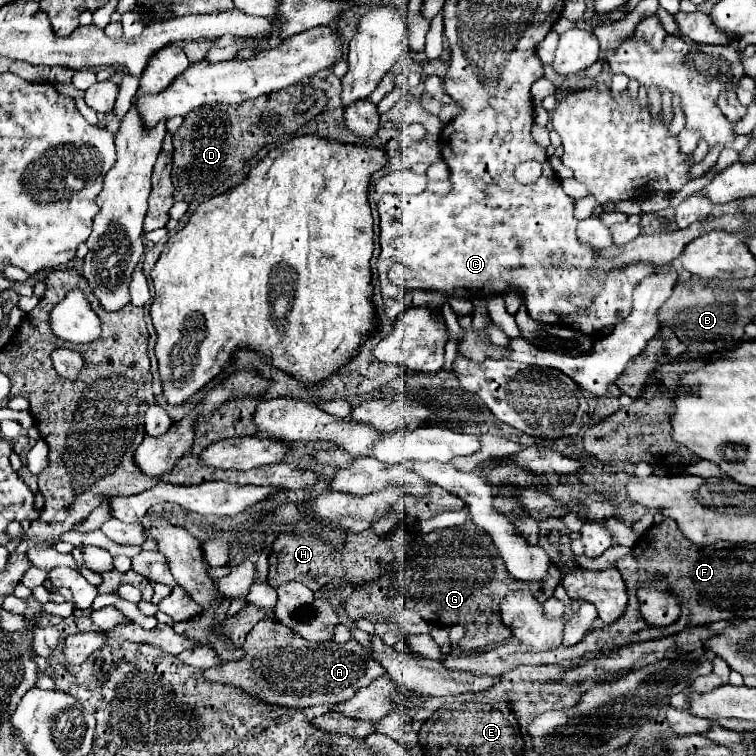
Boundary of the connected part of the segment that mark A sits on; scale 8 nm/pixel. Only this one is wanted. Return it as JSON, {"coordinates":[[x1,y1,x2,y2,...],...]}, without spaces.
{"coordinates":[[261,620,259,624,255,624,253,630,247,634,243,648,247,652,243,660,225,662,221,666,209,668,205,670,205,678,209,678,211,682,225,682,225,684,239,686,247,692,259,694,259,698,265,700,267,704,279,704,287,708,307,708,307,706,317,706,317,704,347,702,349,698,355,696,359,688,369,686,375,678,385,674,385,668,377,660,373,660,357,640,349,640,345,644,321,642,313,646,313,642,305,642,297,638,297,634,293,634,291,630,285,630,281,622,271,622,271,620,269,622]]}

